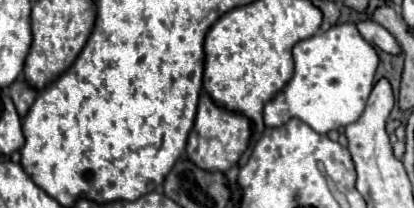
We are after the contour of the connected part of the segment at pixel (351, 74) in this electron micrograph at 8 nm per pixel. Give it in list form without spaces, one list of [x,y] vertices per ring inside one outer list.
[[[336,24],[326,32],[320,32],[312,38],[300,40],[294,50],[294,76],[292,80],[282,88],[280,94],[276,94],[266,106],[264,106],[264,124],[266,126],[282,126],[286,124],[290,118],[300,118],[302,122],[306,122],[314,132],[318,134],[326,134],[330,130],[338,130],[344,128],[352,122],[356,122],[360,118],[360,114],[364,112],[366,100],[370,96],[370,90],[374,86],[374,74],[376,74],[376,66],[378,66],[378,56],[376,50],[372,48],[372,44],[368,44],[358,28],[354,24]]]

